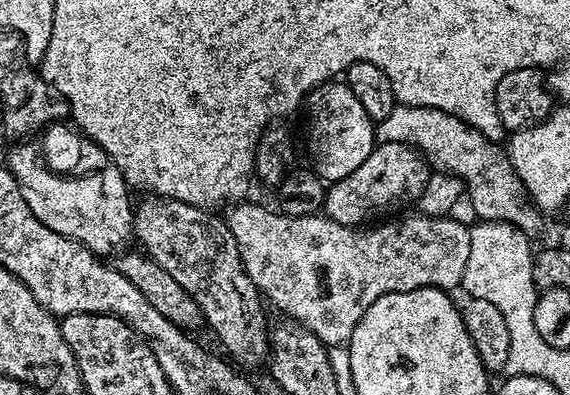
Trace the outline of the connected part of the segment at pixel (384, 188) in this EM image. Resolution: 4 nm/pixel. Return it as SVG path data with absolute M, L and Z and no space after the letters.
M376 143L361 166L348 177L341 178L327 188L322 211L339 224L362 225L366 216L371 216L374 212L387 212L394 204L414 205L425 190L426 182L432 173L421 153L410 148L408 144Z

